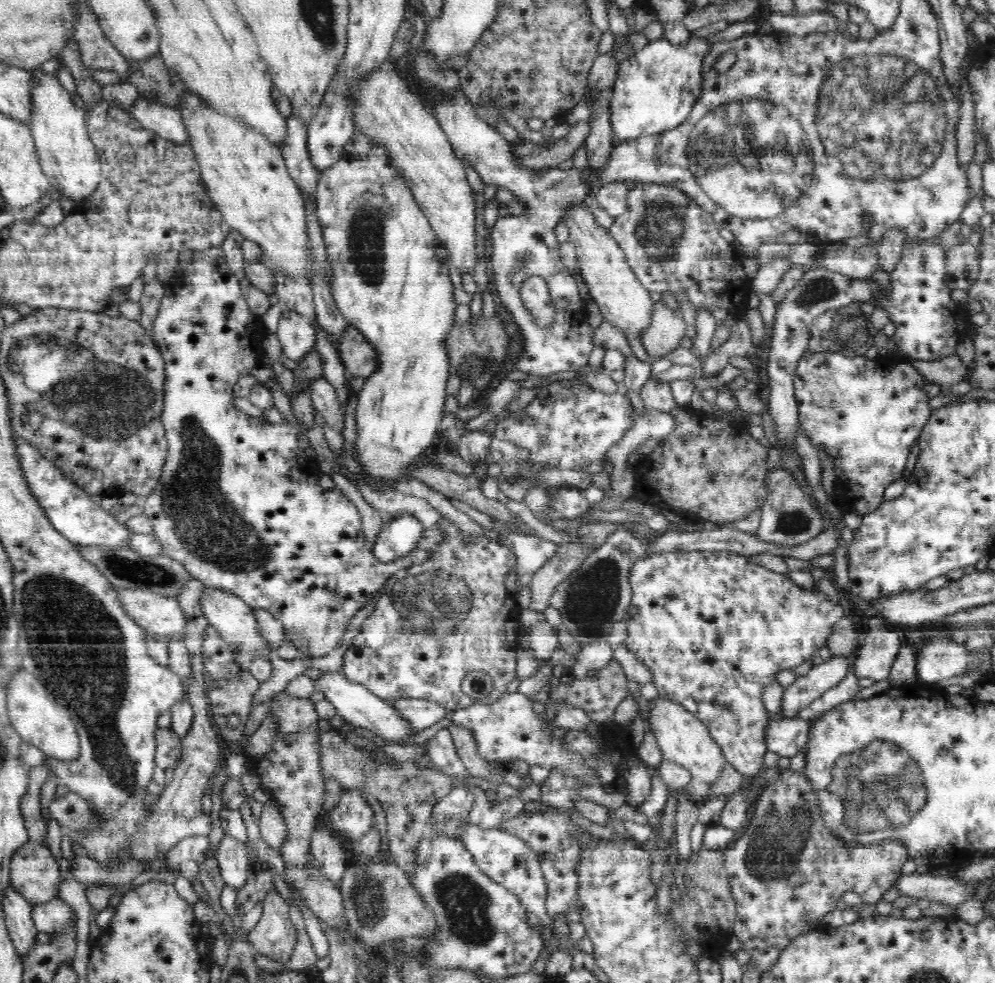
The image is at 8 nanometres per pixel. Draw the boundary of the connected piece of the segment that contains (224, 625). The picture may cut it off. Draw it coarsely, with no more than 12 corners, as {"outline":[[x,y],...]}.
{"outline":[[204,586],[200,605],[226,643],[266,655],[256,611],[233,593]]}

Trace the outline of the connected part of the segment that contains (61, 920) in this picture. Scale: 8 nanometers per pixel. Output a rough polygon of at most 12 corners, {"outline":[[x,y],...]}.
{"outline":[[60,898],[35,904],[37,932],[50,934],[70,920],[70,907]]}

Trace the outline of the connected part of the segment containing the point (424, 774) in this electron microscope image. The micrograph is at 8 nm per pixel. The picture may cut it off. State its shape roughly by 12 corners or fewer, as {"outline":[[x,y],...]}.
{"outline":[[318,734],[322,778],[376,797],[410,878],[412,849],[453,779]]}

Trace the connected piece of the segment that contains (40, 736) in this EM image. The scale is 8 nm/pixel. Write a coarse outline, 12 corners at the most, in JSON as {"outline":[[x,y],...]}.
{"outline":[[24,668],[6,702],[22,741],[58,760],[79,757],[69,710]]}

